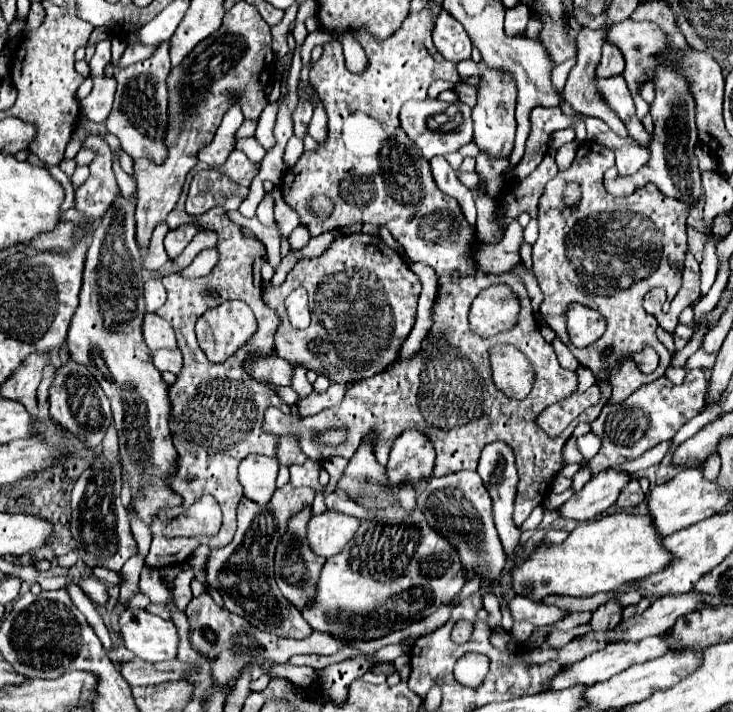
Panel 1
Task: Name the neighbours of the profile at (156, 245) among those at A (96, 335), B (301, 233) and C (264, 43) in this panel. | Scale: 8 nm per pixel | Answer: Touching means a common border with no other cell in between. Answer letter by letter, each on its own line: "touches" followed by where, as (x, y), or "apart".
A: touches (142, 262)
B: apart
C: touches (152, 233)

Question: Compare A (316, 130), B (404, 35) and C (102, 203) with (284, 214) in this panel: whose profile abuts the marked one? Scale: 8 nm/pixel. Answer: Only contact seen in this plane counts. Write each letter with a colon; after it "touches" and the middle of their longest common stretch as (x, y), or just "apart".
A: apart
B: touches (289, 205)
C: apart

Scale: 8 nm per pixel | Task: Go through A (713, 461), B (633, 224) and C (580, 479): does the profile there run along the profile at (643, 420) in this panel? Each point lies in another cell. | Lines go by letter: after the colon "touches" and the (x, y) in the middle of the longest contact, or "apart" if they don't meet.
A: apart
B: touches (634, 391)
C: touches (590, 469)

